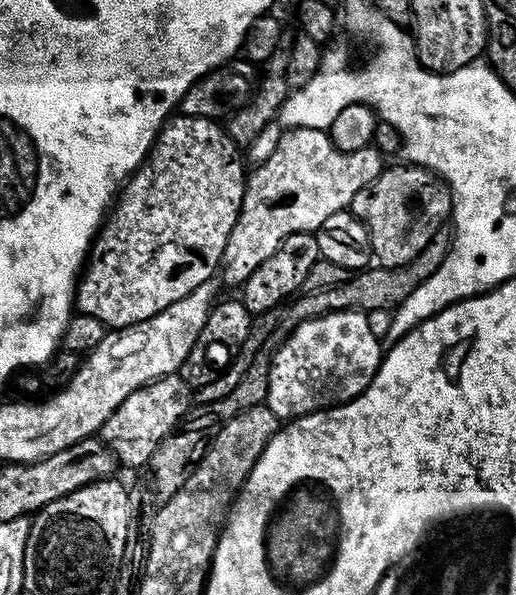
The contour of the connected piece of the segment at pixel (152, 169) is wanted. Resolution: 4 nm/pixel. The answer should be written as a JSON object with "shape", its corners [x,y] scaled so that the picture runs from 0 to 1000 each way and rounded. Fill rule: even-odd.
{"shape":[[[349,192],[337,193],[312,217],[312,225],[304,230],[304,240],[298,242],[297,254],[291,255],[273,284],[258,291],[242,314],[234,318],[223,338],[223,348],[213,355],[200,382],[190,388],[188,400],[182,403],[169,432],[169,442],[153,466],[149,503],[145,506],[147,523],[155,529],[188,534],[192,541],[203,545],[205,553],[240,555],[316,528],[316,521],[324,521],[331,514],[355,508],[355,501],[378,494],[378,487],[386,487],[386,481],[407,476],[415,469],[413,462],[419,457],[422,462],[424,452],[430,449],[440,407],[448,407],[448,387],[455,387],[455,380],[463,373],[463,360],[475,331],[479,282],[471,269],[471,277],[467,277],[467,269],[459,261],[463,261],[459,244],[452,240],[442,220],[422,203],[370,198]]]}

